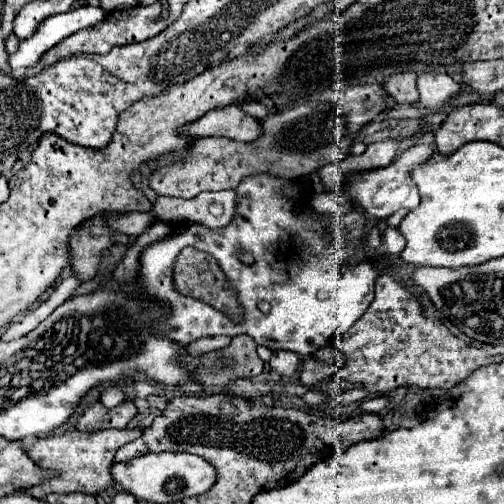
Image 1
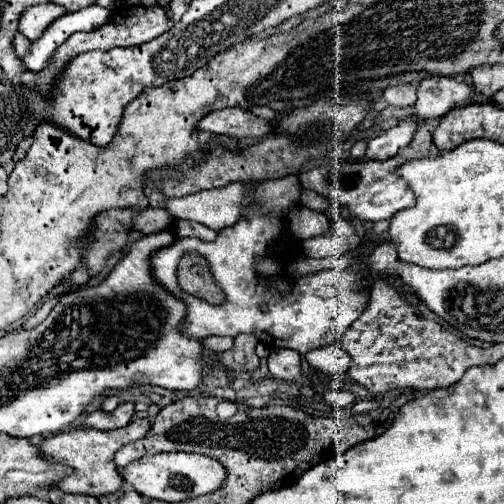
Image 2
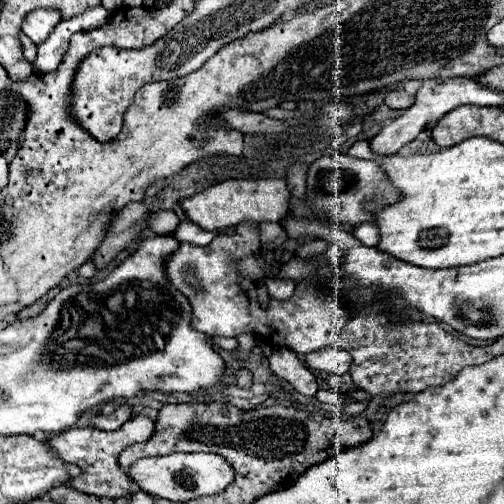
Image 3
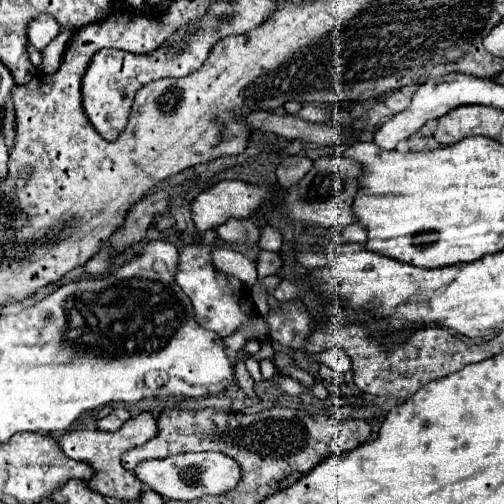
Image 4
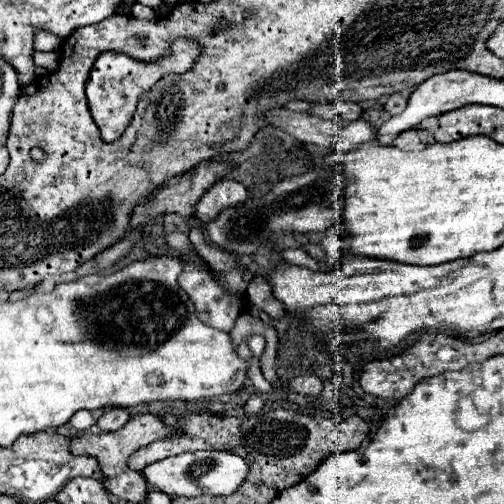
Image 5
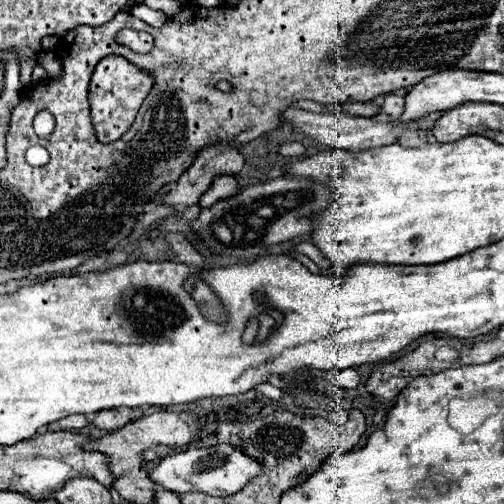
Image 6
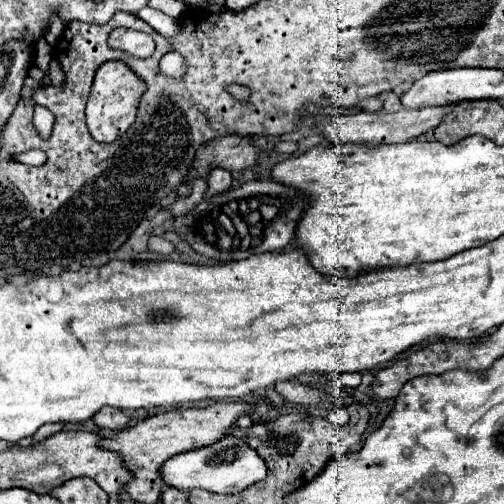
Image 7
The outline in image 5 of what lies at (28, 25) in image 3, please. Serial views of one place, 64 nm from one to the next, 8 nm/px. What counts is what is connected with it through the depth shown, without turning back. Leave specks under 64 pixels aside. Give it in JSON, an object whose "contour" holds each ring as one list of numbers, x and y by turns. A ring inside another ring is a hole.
{"contour":[[40,30,36,32,36,50,40,52,48,52,48,50,54,50,60,46,60,38,48,30]]}

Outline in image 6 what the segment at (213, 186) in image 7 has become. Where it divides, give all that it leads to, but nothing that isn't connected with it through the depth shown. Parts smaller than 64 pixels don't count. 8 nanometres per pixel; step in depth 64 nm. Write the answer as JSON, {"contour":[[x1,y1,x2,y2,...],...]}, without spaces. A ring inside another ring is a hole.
{"contour":[[218,176,200,198,200,208,210,208,216,200,226,200,228,196,236,196,236,192,240,192,240,188,232,176]]}

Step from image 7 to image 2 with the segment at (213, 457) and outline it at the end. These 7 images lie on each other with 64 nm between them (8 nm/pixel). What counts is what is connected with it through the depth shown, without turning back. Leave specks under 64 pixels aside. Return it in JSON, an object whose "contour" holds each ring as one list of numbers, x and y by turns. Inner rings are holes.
{"contour":[[186,452,144,456,118,470,122,474,122,480,128,482,140,496,150,500,164,500,164,502,182,502,194,496,210,494,222,486,226,474,224,466,214,458,202,454,186,454]]}

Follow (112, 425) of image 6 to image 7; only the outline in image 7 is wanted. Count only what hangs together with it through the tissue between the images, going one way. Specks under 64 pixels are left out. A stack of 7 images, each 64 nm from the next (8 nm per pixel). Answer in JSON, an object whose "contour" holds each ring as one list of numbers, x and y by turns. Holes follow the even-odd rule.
{"contour":[[102,408,100,412,96,412,96,416,92,418,100,428,106,428,106,430,124,430,130,422,128,414,122,412,120,408]]}

